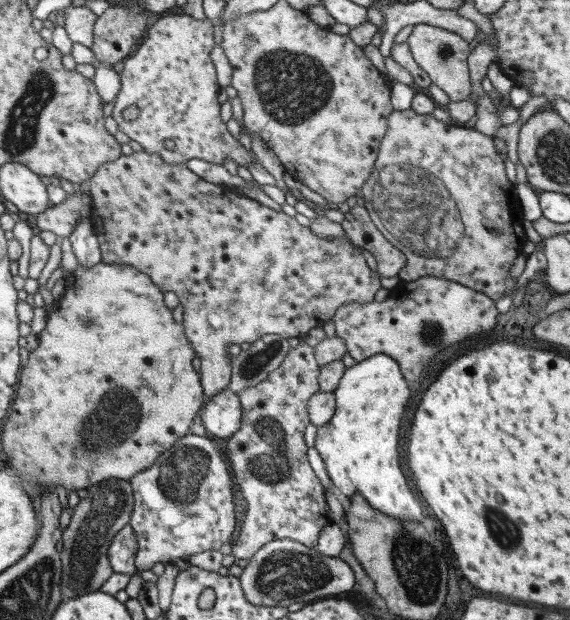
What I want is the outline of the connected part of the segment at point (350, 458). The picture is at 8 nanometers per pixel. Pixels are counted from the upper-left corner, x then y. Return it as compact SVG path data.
M376 354L347 369L334 391L335 413L329 422L318 428L315 448L326 465L326 471L336 491L340 491L346 500L352 499L354 494L360 494L378 513L402 521L424 521L424 507L406 483L406 475L400 467L398 434L411 391L398 365L389 355Z

